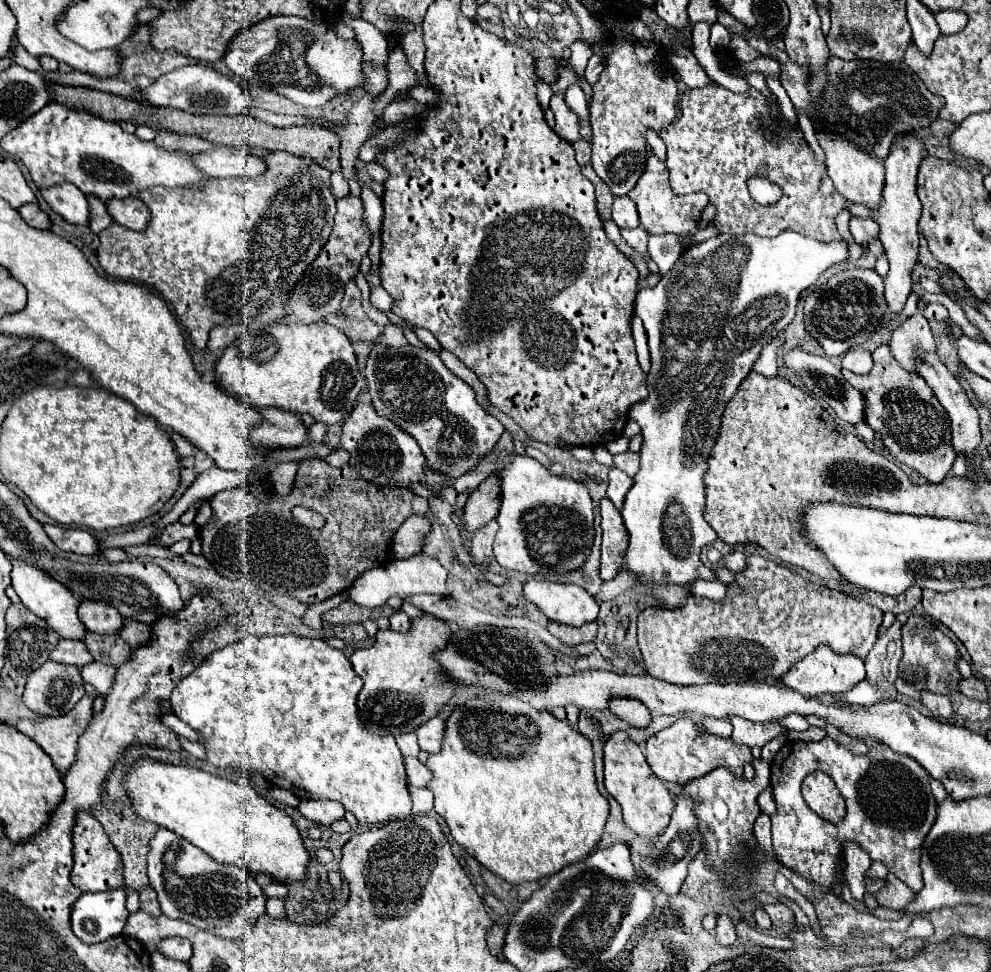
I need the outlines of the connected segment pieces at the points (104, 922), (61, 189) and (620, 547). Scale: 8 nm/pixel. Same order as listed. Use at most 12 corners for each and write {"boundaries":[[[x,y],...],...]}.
{"boundaries":[[[123,889],[83,893],[71,929],[83,943],[121,935]],[[73,185],[41,195],[69,225],[89,225],[87,197]],[[601,499],[599,577],[611,581],[623,567],[627,529],[621,513]]]}

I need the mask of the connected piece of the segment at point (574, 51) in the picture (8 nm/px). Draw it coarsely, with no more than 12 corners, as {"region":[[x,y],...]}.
{"region":[[575,41],[571,45],[569,63],[583,75],[591,47]]}

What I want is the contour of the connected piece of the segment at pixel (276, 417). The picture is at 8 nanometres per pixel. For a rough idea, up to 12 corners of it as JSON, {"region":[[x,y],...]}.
{"region":[[261,409],[265,421],[251,441],[267,447],[299,447],[309,429],[285,409]]}

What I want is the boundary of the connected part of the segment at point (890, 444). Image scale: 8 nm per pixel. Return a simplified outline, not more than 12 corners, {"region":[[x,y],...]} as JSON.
{"region":[[887,345],[863,391],[867,425],[927,483],[953,467],[951,425],[939,399]]}

